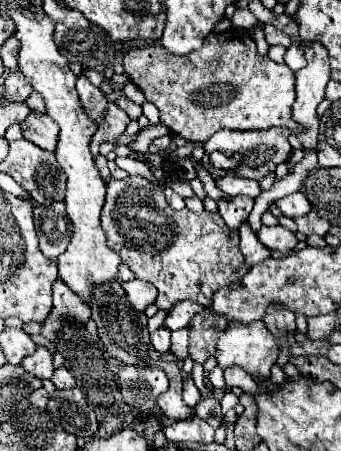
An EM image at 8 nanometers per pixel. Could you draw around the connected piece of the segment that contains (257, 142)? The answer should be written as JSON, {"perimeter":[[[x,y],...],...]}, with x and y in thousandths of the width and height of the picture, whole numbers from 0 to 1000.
{"perimeter":[[[789,284],[789,288],[718,288],[718,293],[695,293],[695,288],[642,288],[636,297],[625,297],[601,319],[595,319],[595,333],[601,333],[601,346],[589,355],[589,364],[619,381],[619,386],[636,386],[613,359],[613,341],[625,333],[648,333],[660,341],[683,341],[695,337],[707,346],[701,364],[683,373],[683,386],[707,390],[707,395],[736,395],[736,399],[771,399],[789,381],[806,377],[812,364],[824,359],[842,359],[848,355],[848,341],[853,341],[853,324],[848,324],[848,297],[853,288],[836,288],[836,284]]]}

